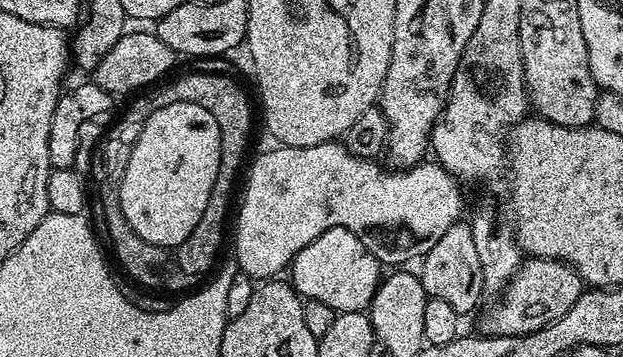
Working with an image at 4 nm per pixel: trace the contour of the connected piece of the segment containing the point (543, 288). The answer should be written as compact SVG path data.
M528 257L521 262L514 277L500 292L493 307L483 308L484 316L480 323L485 335L525 335L534 333L562 317L578 301L578 297L586 289L586 284L578 272L567 263L559 263L556 259L538 259Z

